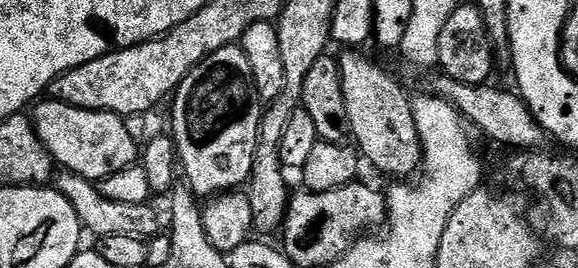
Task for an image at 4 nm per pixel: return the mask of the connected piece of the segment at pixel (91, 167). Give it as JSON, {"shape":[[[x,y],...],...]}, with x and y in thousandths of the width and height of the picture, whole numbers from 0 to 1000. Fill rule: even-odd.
{"shape":[[[95,373],[76,377],[61,384],[52,437],[66,522],[73,522],[99,623],[171,687],[211,642],[220,619],[237,616],[239,534],[232,507],[225,507],[225,493],[218,493],[218,463],[209,429],[182,410],[128,403],[121,388]]]}

